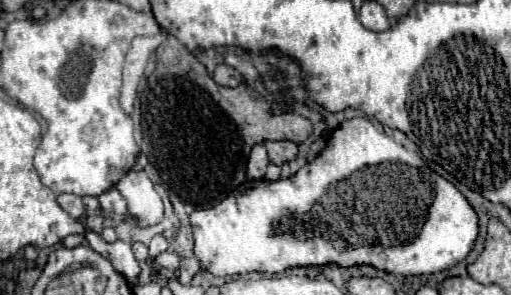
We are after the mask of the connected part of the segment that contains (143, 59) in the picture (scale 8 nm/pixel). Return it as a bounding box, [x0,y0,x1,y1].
[121,33,167,115]

